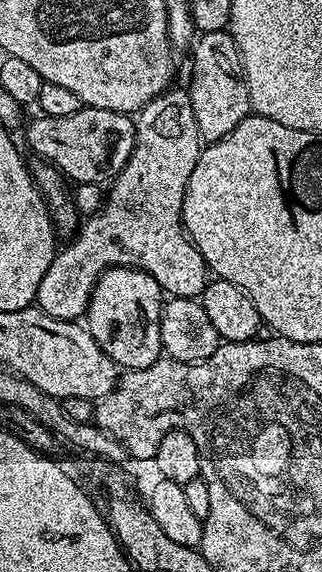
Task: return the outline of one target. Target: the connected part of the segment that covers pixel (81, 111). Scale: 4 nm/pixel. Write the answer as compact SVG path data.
M82 106L68 117L38 114L24 124L25 139L38 160L57 168L74 184L108 184L127 165L137 140L136 122L124 111Z

